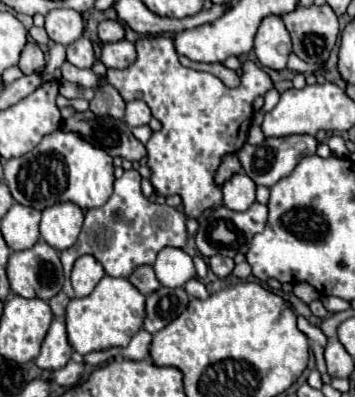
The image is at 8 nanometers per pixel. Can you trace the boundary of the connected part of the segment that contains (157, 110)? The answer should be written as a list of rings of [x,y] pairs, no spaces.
[[[167,35],[141,37],[135,47],[137,61],[123,71],[111,69],[107,81],[125,101],[145,101],[153,117],[163,123],[163,129],[145,143],[147,165],[153,171],[151,183],[159,195],[181,195],[185,215],[199,217],[205,209],[223,205],[223,195],[215,187],[213,175],[223,155],[243,147],[253,117],[253,99],[263,97],[273,87],[273,81],[257,63],[243,61],[241,85],[229,89],[211,73],[183,67]]]

